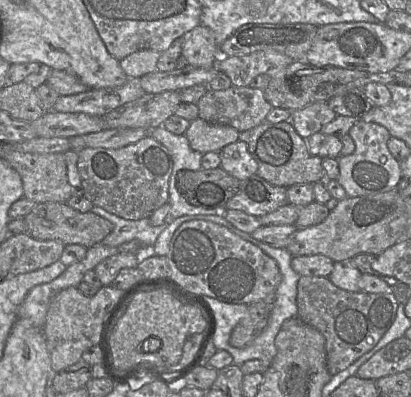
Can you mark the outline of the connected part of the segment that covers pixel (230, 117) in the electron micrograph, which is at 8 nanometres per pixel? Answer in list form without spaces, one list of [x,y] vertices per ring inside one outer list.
[[[233,85],[226,90],[208,89],[199,99],[197,107],[199,118],[209,123],[233,127],[239,132],[266,121],[272,109],[263,90]]]

